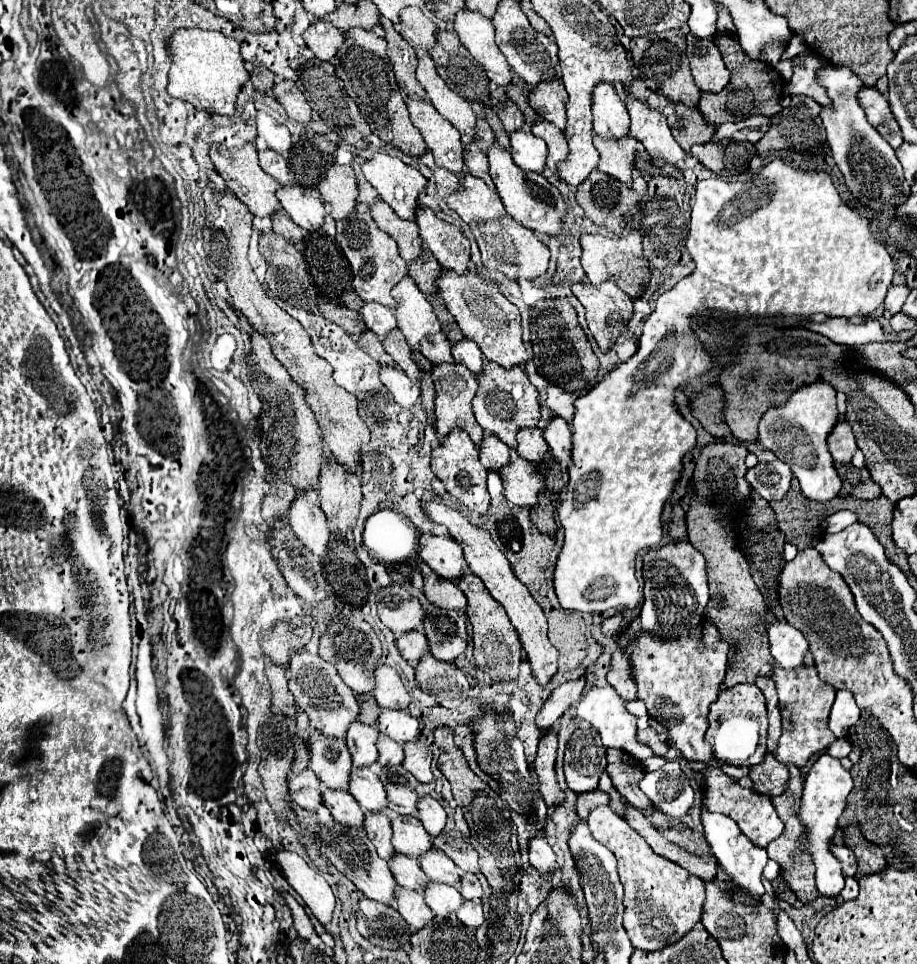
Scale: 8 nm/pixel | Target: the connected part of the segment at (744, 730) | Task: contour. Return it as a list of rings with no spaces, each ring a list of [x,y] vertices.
[[[735,684],[733,688],[721,690],[715,704],[709,710],[709,728],[705,740],[711,744],[713,754],[719,762],[735,766],[761,764],[767,754],[767,708],[765,696],[755,684]]]

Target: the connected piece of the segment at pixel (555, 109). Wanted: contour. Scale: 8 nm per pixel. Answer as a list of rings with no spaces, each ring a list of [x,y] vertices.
[[[561,80],[541,82],[539,86],[531,88],[529,104],[543,120],[555,124],[559,130],[565,132],[565,128],[567,128],[567,112],[565,112],[567,92],[565,92]]]

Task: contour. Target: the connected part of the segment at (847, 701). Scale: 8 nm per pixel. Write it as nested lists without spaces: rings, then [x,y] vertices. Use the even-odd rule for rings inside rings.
[[[839,690],[835,704],[831,708],[831,716],[829,716],[829,728],[837,738],[847,736],[847,730],[851,726],[855,726],[859,722],[861,710],[855,704],[855,698],[851,696],[849,690]]]

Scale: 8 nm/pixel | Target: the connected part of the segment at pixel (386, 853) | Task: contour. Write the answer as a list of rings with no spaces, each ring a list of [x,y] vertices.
[[[367,812],[365,814],[365,830],[371,838],[371,842],[377,848],[377,854],[383,860],[391,860],[395,856],[395,848],[391,844],[391,822],[381,812]]]

